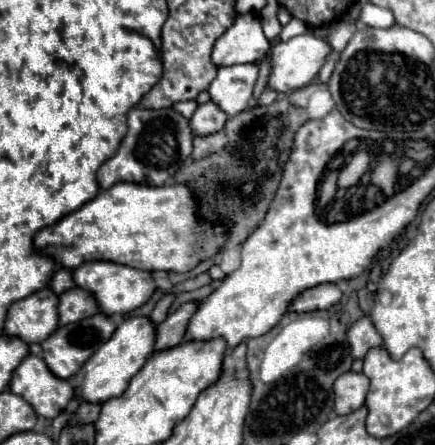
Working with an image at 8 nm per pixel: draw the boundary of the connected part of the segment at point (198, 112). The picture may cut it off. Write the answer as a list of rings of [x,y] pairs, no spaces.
[[[209,101],[195,109],[193,117],[189,119],[189,127],[193,135],[211,135],[221,131],[225,121],[227,121],[227,115],[213,101]]]

